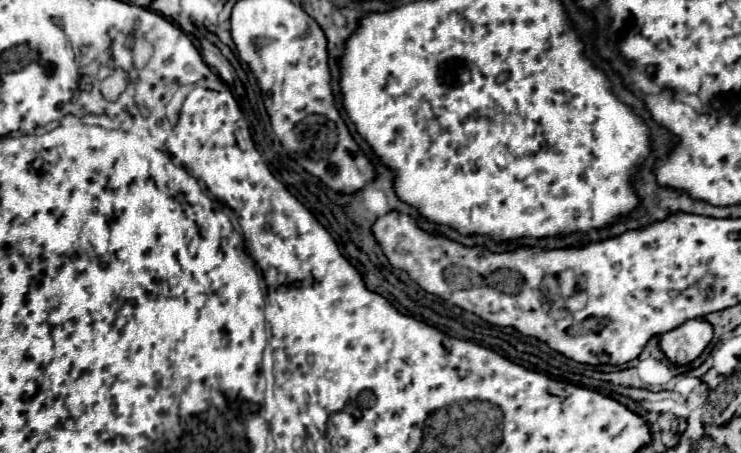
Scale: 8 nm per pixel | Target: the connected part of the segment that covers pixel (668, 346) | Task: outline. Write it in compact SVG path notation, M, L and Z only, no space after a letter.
M689 320L689 324L681 324L681 328L659 336L659 346L673 364L683 366L693 362L707 348L711 338L713 326L709 322Z

